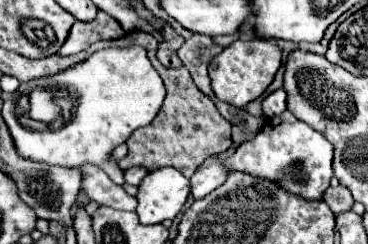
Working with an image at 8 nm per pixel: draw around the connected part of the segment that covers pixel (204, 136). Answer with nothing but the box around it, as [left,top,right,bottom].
[117,31,231,179]

